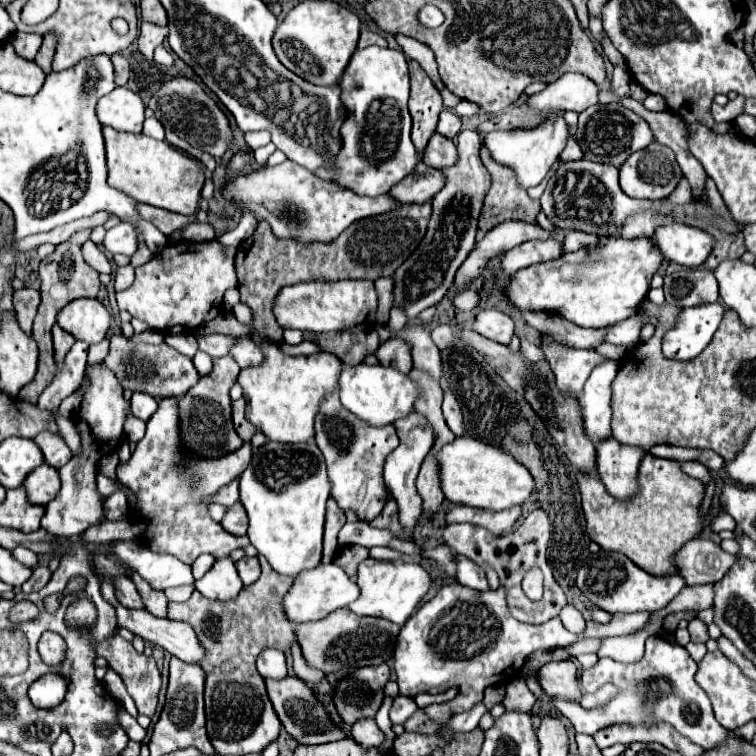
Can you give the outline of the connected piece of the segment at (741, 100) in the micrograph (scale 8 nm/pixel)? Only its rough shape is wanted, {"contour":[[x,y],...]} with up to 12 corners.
{"contour":[[744,95],[726,107],[712,105],[712,115],[718,121],[734,121],[744,113]]}

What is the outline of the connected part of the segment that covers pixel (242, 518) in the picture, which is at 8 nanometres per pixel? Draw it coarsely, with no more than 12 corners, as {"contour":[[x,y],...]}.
{"contour":[[240,501],[226,509],[222,527],[246,535],[248,515]]}

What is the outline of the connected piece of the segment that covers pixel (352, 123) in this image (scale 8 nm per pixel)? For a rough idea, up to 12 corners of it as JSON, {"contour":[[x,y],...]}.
{"contour":[[356,49],[342,81],[338,177],[388,193],[420,155],[402,51]]}

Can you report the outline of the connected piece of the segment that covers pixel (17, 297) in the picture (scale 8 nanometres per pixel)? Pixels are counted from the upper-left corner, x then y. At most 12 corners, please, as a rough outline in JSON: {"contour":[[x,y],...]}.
{"contour":[[36,289],[14,291],[14,309],[20,329],[32,335],[40,305]]}

